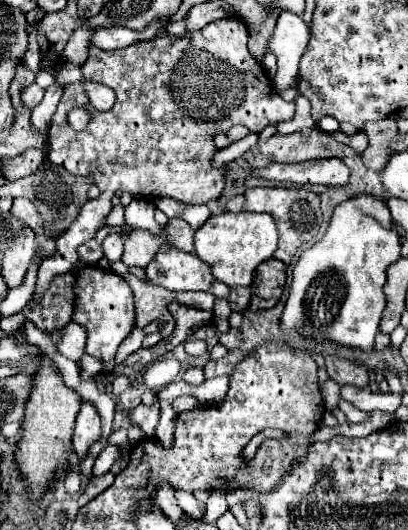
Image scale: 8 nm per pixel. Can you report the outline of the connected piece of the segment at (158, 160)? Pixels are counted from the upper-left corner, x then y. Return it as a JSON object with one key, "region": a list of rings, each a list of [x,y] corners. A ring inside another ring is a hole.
{"region":[[[224,18],[206,24],[200,32],[186,32],[180,38],[160,34],[150,42],[140,42],[122,50],[106,52],[100,48],[90,48],[90,56],[84,62],[84,80],[100,82],[112,88],[116,94],[116,104],[108,112],[100,112],[88,102],[84,86],[80,86],[80,82],[64,86],[62,100],[54,112],[54,124],[50,124],[48,132],[48,160],[76,176],[94,174],[96,186],[100,188],[100,198],[90,200],[82,206],[80,216],[74,220],[74,224],[56,238],[56,252],[40,262],[32,302],[38,302],[44,296],[54,276],[70,272],[70,268],[76,264],[76,248],[96,236],[98,228],[104,224],[106,214],[113,208],[111,199],[114,192],[123,190],[132,196],[168,197],[184,204],[206,204],[208,200],[222,194],[226,182],[226,168],[212,166],[212,158],[218,152],[214,144],[216,132],[230,130],[236,125],[261,132],[270,124],[294,118],[294,102],[286,102],[282,96],[278,96],[262,66],[250,56],[246,42],[246,24],[238,18]],[[74,104],[84,106],[92,114],[92,120],[84,132],[74,132],[66,122],[66,112]]]}

